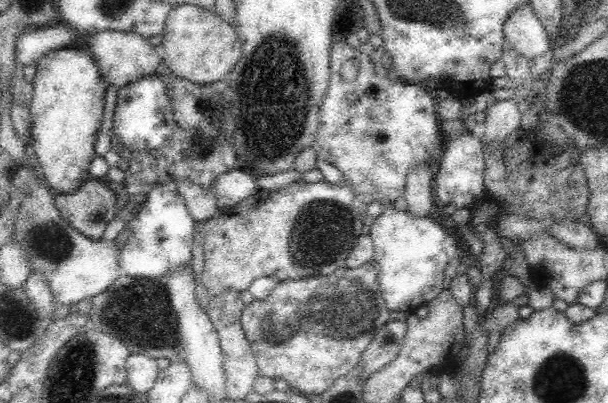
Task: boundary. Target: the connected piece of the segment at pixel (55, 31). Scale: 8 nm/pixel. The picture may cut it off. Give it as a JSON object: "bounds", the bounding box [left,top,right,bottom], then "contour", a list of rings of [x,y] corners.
{"bounds":[16,25,79,66],"contour":[[[65,25],[25,31],[17,39],[16,61],[24,66],[36,64],[48,51],[71,47],[79,38],[79,33]]]}

